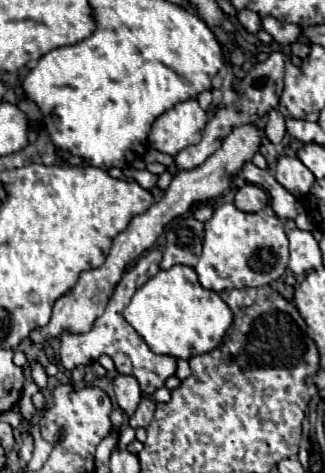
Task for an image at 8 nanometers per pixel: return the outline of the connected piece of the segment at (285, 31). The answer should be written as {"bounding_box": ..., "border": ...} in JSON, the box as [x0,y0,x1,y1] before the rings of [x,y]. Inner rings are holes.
{"bounding_box":[262,18,302,44],"border":[[[262,18],[262,28],[280,44],[294,42],[302,32],[302,28],[298,24],[282,24],[276,18]]]}

